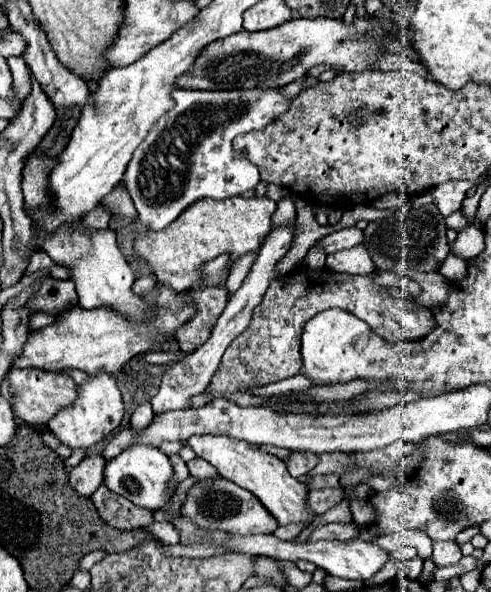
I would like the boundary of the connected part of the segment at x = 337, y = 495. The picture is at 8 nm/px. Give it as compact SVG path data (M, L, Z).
M321 488L321 490L311 490L309 492L309 508L313 514L323 514L327 512L329 508L337 506L341 500L343 500L343 494L345 490L341 488Z

